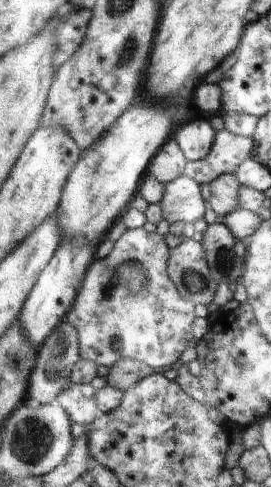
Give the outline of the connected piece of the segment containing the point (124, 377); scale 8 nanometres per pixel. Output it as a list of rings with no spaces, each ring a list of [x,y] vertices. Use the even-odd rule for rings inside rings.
[[[121,359],[110,369],[108,385],[126,392],[131,387],[142,382],[149,375],[156,373],[154,369],[150,365],[146,365],[146,363],[142,363],[142,361]]]

